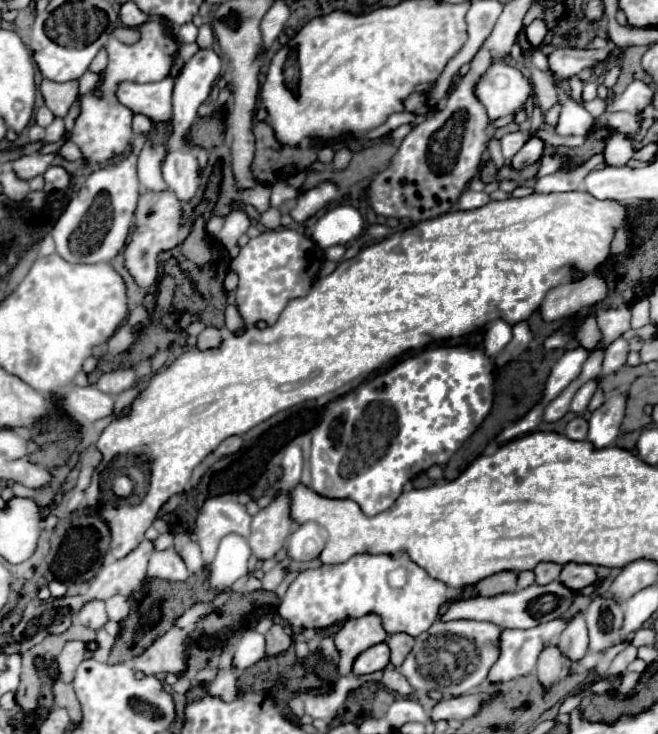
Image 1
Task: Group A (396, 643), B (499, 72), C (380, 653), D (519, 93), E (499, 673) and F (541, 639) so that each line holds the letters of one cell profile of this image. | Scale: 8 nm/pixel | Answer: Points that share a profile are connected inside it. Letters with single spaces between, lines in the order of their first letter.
A
B D
C
E F

